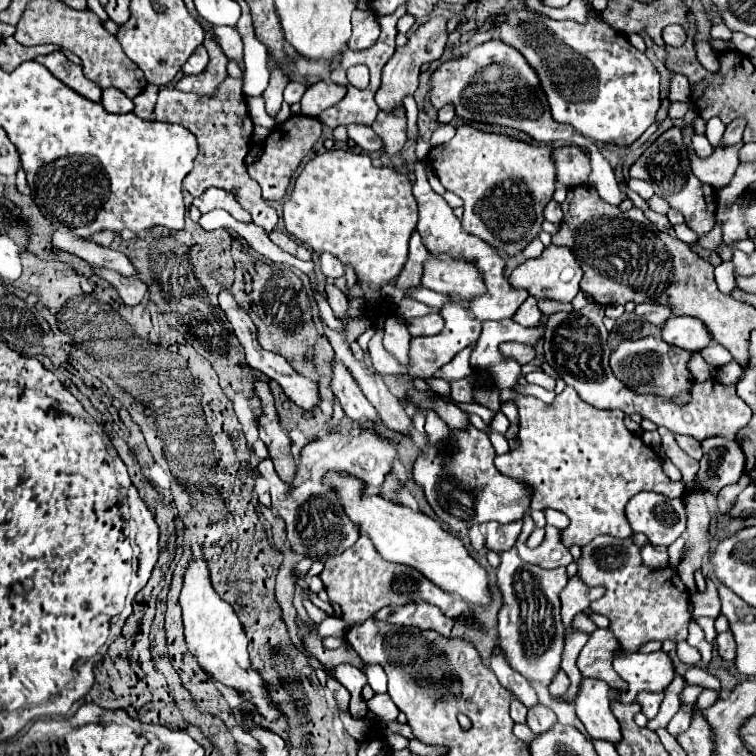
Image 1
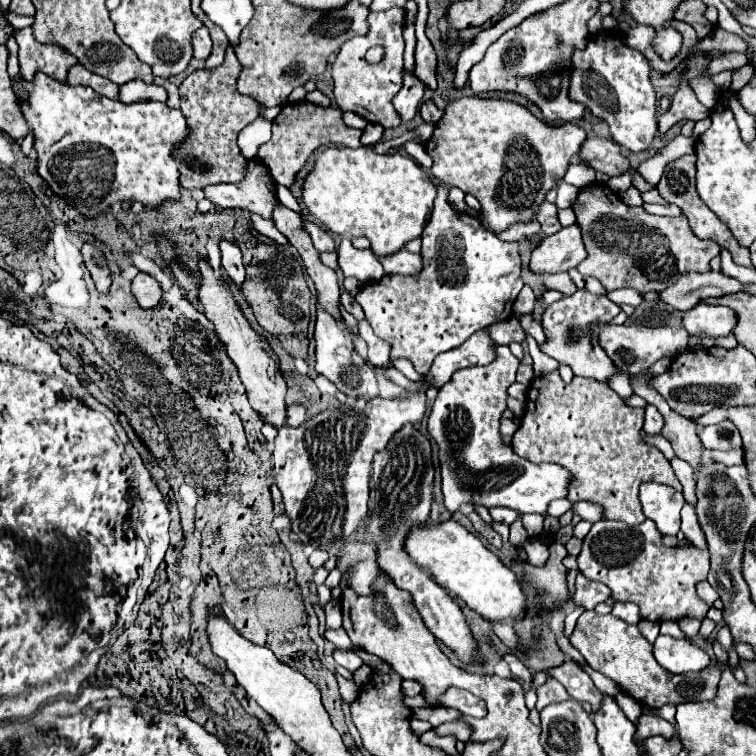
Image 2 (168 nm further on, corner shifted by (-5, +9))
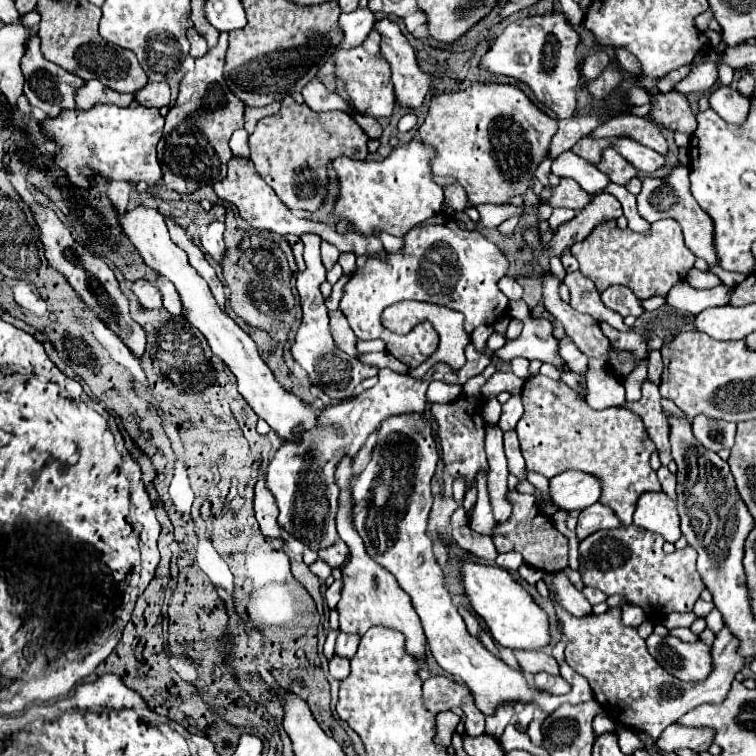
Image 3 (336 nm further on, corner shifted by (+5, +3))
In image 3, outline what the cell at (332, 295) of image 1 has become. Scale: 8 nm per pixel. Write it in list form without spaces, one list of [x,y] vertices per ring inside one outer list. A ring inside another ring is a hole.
[[[340,309],[330,311],[330,333],[332,333],[338,349],[348,353],[350,357],[360,357],[362,355],[356,349],[356,335],[350,329],[350,325],[346,323],[346,317],[340,313]]]

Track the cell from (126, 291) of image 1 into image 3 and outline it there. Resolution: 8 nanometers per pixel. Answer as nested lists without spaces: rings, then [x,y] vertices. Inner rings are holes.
[[[140,279],[140,281],[134,281],[132,285],[132,291],[136,293],[136,297],[140,299],[140,303],[148,309],[160,309],[162,307],[162,293],[146,279]]]

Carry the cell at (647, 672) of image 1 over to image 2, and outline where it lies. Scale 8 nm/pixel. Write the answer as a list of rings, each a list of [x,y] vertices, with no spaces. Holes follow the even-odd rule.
[[[658,635],[654,643],[654,657],[660,667],[670,673],[688,673],[708,667],[710,657],[688,639],[674,639],[670,635]]]

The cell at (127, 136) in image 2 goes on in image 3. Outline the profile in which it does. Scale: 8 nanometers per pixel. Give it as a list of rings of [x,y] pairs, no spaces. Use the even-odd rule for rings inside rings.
[[[98,105],[90,111],[74,109],[62,111],[58,119],[48,119],[42,123],[42,129],[54,135],[56,143],[56,165],[68,173],[70,183],[76,187],[90,187],[88,177],[92,169],[102,173],[104,179],[122,179],[134,185],[156,185],[162,179],[158,171],[156,145],[162,139],[164,117],[156,107],[116,107],[116,105]]]

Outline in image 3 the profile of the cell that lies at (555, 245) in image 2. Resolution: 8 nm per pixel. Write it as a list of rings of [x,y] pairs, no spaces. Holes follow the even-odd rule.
[[[598,193],[592,201],[570,221],[562,223],[550,241],[550,249],[554,255],[560,255],[564,249],[572,247],[576,241],[582,241],[590,235],[590,231],[604,223],[606,219],[618,219],[622,215],[620,201],[610,193]]]

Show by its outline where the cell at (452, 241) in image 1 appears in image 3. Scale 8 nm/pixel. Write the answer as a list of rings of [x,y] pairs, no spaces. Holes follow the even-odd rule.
[[[436,215],[434,219],[430,219],[430,223],[420,223],[418,227],[412,227],[412,231],[408,231],[404,237],[404,247],[398,253],[386,253],[386,259],[380,259],[376,255],[368,257],[364,267],[358,267],[352,279],[348,281],[344,289],[344,297],[340,301],[340,311],[346,315],[358,339],[382,339],[390,355],[394,355],[398,361],[402,361],[408,367],[418,367],[438,349],[440,337],[436,329],[432,329],[432,325],[424,321],[416,325],[408,335],[396,335],[390,333],[386,327],[382,327],[380,323],[382,311],[392,303],[404,299],[424,301],[432,305],[446,305],[448,309],[454,309],[464,315],[464,331],[470,335],[478,325],[492,325],[496,317],[506,311],[508,297],[498,289],[498,279],[504,277],[506,271],[508,271],[508,261],[494,243],[490,243],[478,231],[462,231],[450,215]]]

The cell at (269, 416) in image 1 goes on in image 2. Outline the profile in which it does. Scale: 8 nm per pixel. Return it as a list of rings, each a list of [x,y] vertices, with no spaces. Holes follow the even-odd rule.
[[[200,261],[200,271],[204,277],[204,283],[200,287],[200,303],[204,307],[204,315],[214,323],[218,339],[224,343],[228,357],[238,367],[238,373],[246,387],[252,409],[262,417],[264,423],[274,425],[278,429],[284,427],[286,425],[286,405],[284,405],[286,381],[278,369],[278,357],[274,355],[270,345],[264,341],[264,337],[260,337],[252,331],[252,327],[244,319],[244,315],[240,313],[240,309],[232,297],[232,291],[222,281],[222,277],[216,275],[206,261]]]

